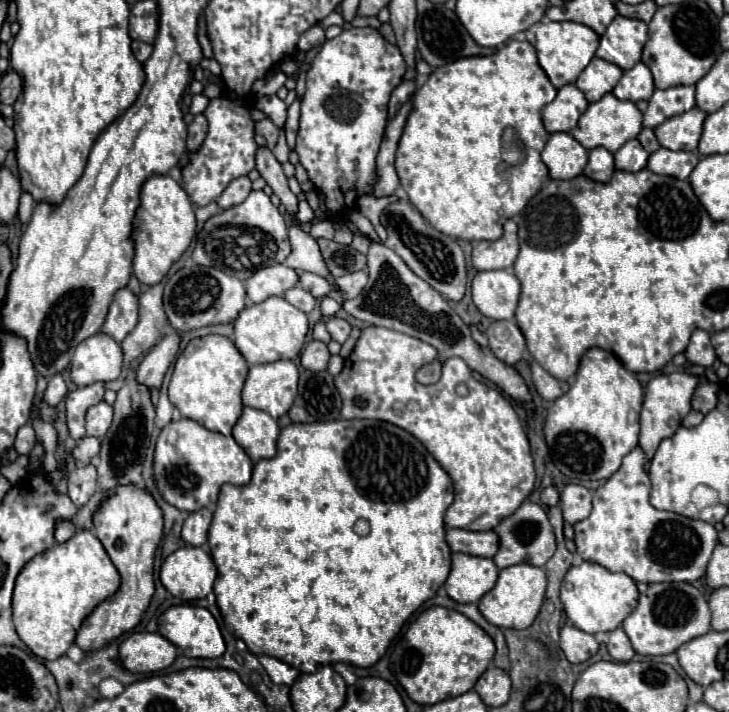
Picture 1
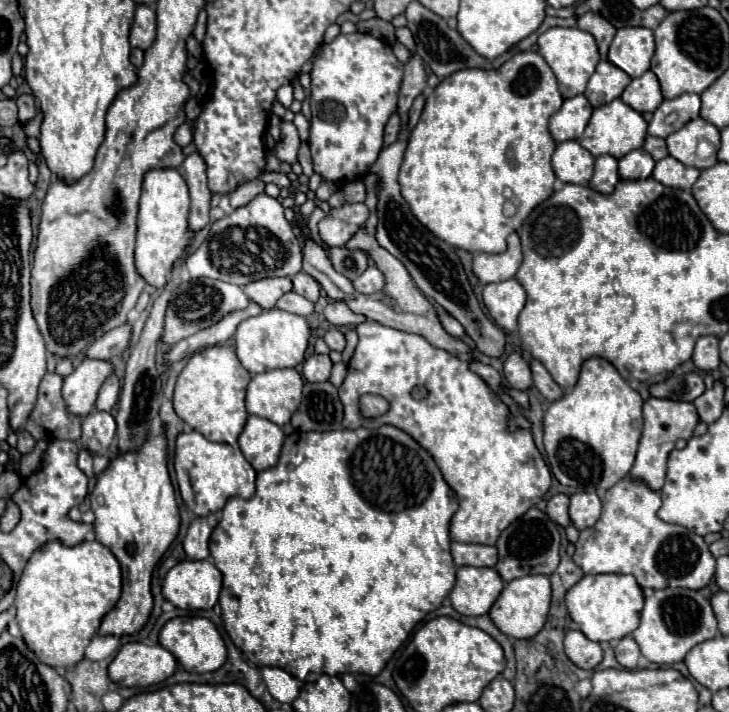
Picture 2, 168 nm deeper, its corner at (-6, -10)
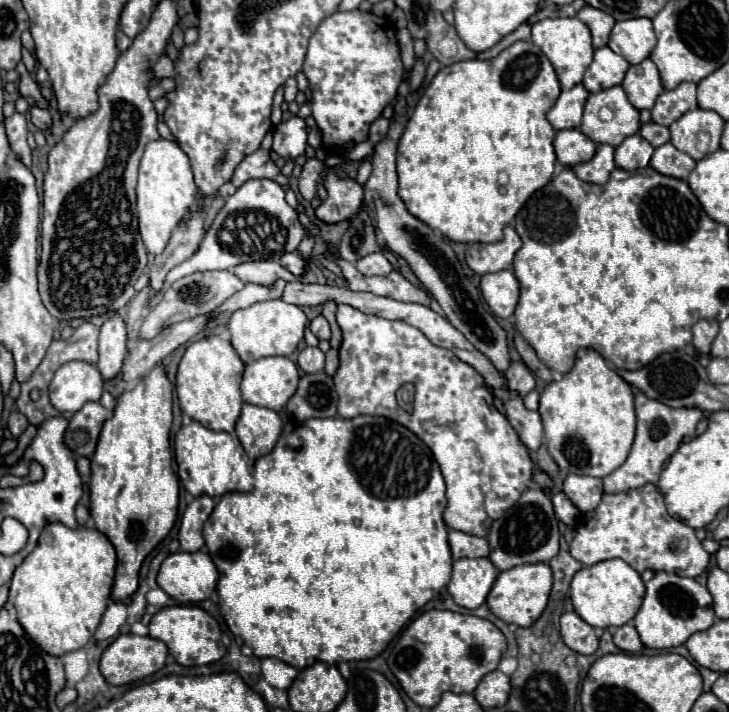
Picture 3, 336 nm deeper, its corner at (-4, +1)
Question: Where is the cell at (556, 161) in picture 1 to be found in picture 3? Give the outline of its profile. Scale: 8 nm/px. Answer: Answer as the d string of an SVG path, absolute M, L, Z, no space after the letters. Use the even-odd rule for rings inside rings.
M566 129L566 131L556 133L554 153L556 153L556 159L564 167L574 167L594 157L596 143L590 141L580 129Z

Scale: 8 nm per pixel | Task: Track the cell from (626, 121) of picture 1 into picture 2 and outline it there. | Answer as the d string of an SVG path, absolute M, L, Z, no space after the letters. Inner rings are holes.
M620 98L612 100L610 104L604 104L592 112L592 120L588 122L588 128L584 130L584 136L580 138L580 144L592 154L592 156L602 156L610 154L614 158L622 158L628 152L640 148L646 138L646 120L642 118L640 112L632 110L628 104L624 104Z

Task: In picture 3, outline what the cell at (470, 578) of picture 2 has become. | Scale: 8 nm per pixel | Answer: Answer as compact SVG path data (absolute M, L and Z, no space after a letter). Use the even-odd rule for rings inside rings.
M486 557L458 559L454 561L448 593L452 595L456 605L466 607L466 609L476 609L486 601L498 573L500 571Z

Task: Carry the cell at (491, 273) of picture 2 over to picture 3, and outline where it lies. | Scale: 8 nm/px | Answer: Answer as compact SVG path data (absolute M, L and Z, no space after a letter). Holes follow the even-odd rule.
M508 225L504 229L502 241L490 243L490 245L472 243L466 251L466 263L478 275L496 273L496 271L512 267L512 259L520 247L522 247L522 239L514 231L514 227Z

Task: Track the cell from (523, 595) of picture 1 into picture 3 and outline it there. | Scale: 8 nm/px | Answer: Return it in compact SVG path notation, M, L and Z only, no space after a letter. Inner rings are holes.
M546 563L518 565L514 569L502 571L498 575L492 591L488 593L486 603L498 619L502 619L506 623L514 623L518 627L530 627L542 615L542 611L548 603L550 589L552 589L552 573Z

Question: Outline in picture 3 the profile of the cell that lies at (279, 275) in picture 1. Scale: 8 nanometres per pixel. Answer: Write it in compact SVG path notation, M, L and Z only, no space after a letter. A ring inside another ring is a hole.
M250 261L246 265L236 265L232 271L244 283L256 283L256 285L266 285L266 287L272 285L276 279L296 281L296 277L276 261Z

